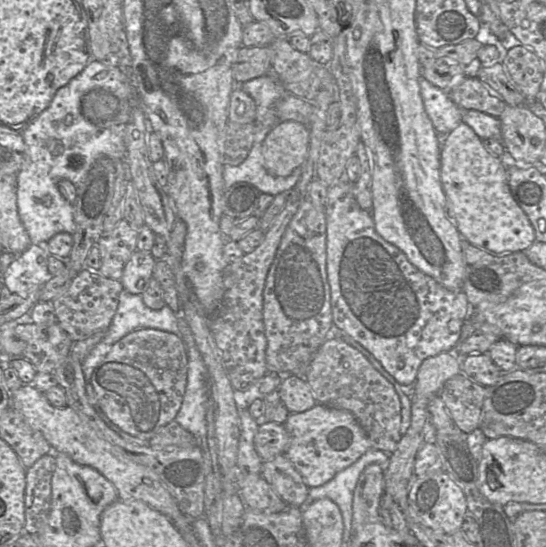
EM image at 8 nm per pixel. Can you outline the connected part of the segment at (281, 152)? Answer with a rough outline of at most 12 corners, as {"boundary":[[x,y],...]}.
{"boundary":[[278,122],[263,142],[264,166],[289,176],[303,165],[308,126]]}

